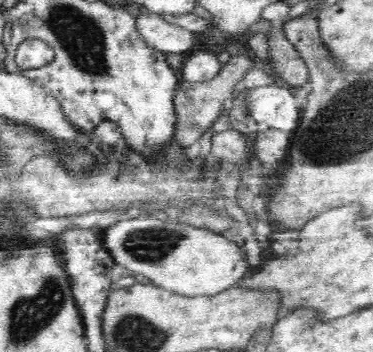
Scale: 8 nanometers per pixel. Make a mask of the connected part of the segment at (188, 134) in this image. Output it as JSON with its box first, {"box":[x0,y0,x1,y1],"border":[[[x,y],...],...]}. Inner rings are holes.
{"box":[174,55,261,148],"border":[[[235,55],[230,57],[227,63],[220,68],[219,74],[211,80],[205,82],[185,82],[182,81],[178,86],[175,98],[175,112],[177,117],[176,131],[174,140],[184,148],[191,146],[197,142],[203,132],[207,132],[212,128],[213,122],[221,116],[221,112],[225,109],[230,102],[231,95],[235,87],[241,87],[243,78],[249,70],[259,67],[261,64],[255,59],[245,57],[245,55]]]}

